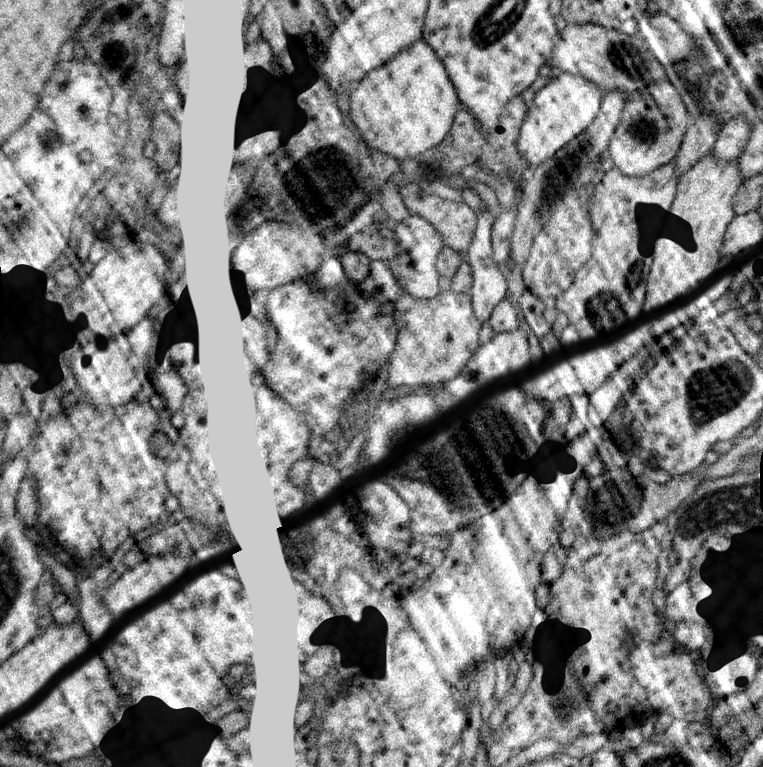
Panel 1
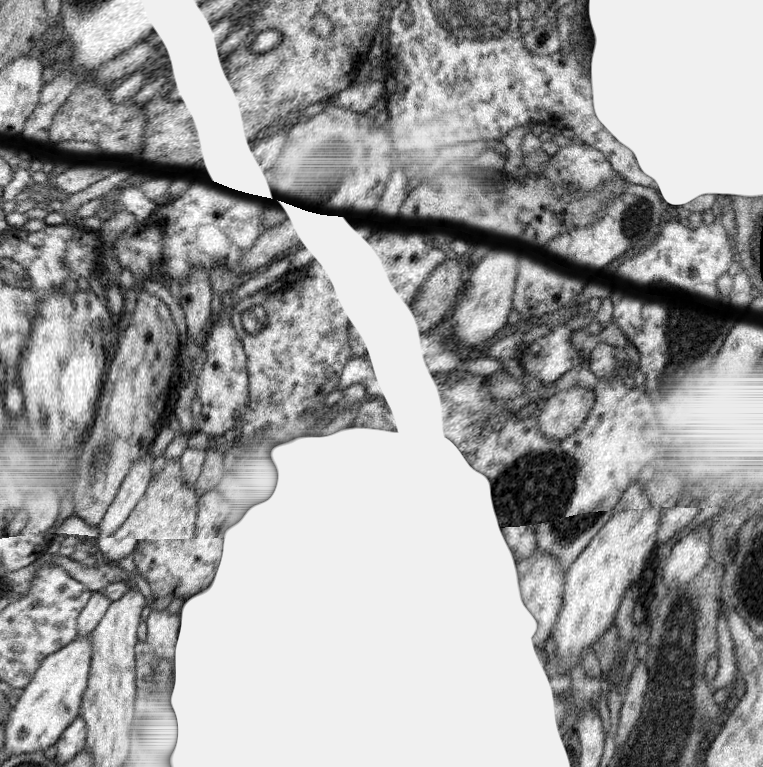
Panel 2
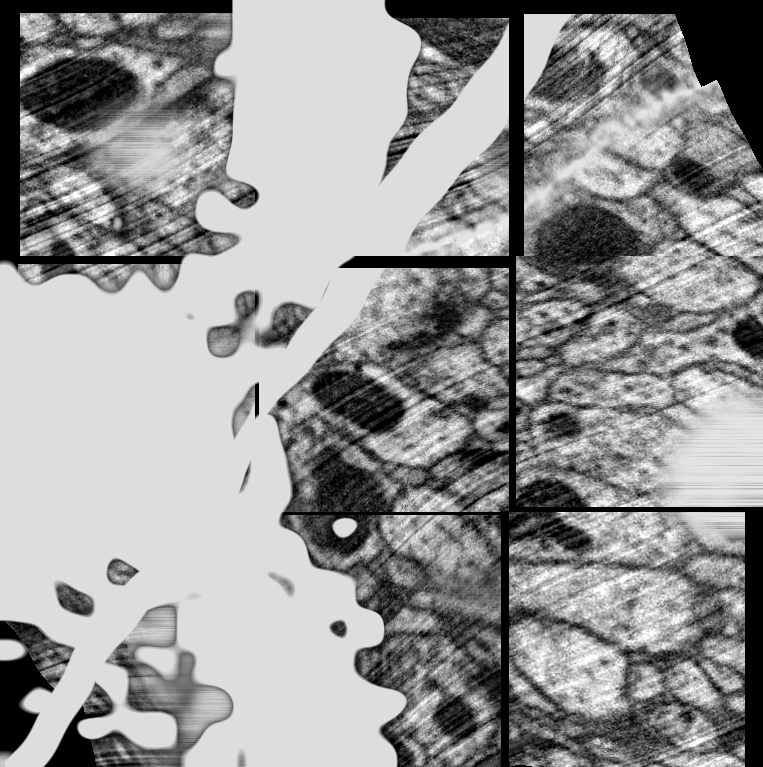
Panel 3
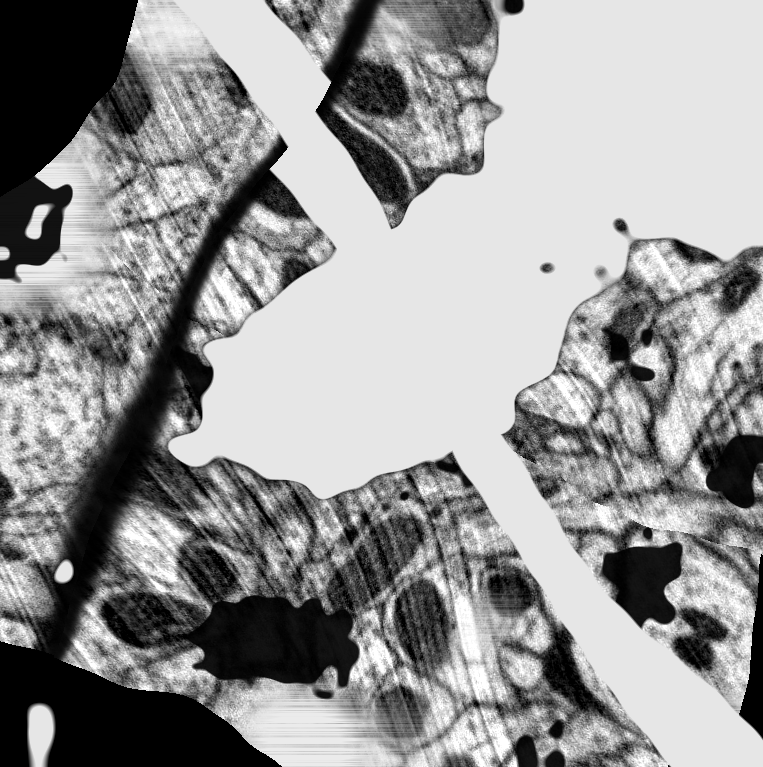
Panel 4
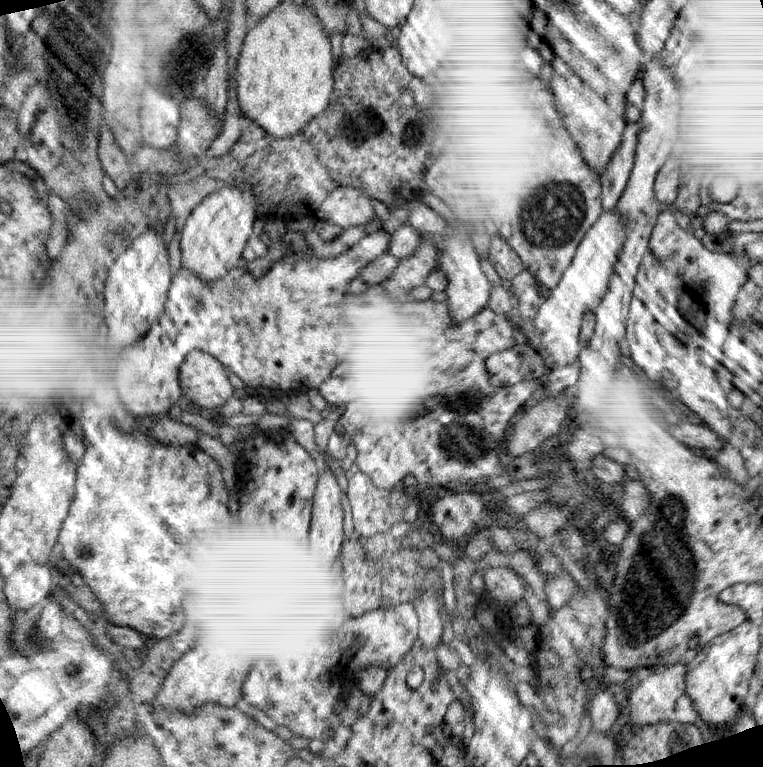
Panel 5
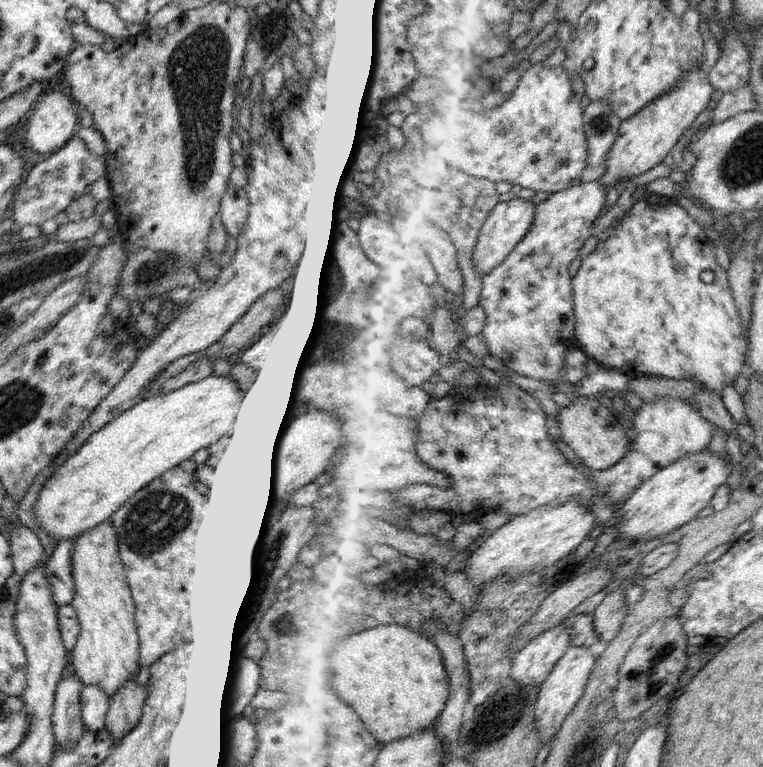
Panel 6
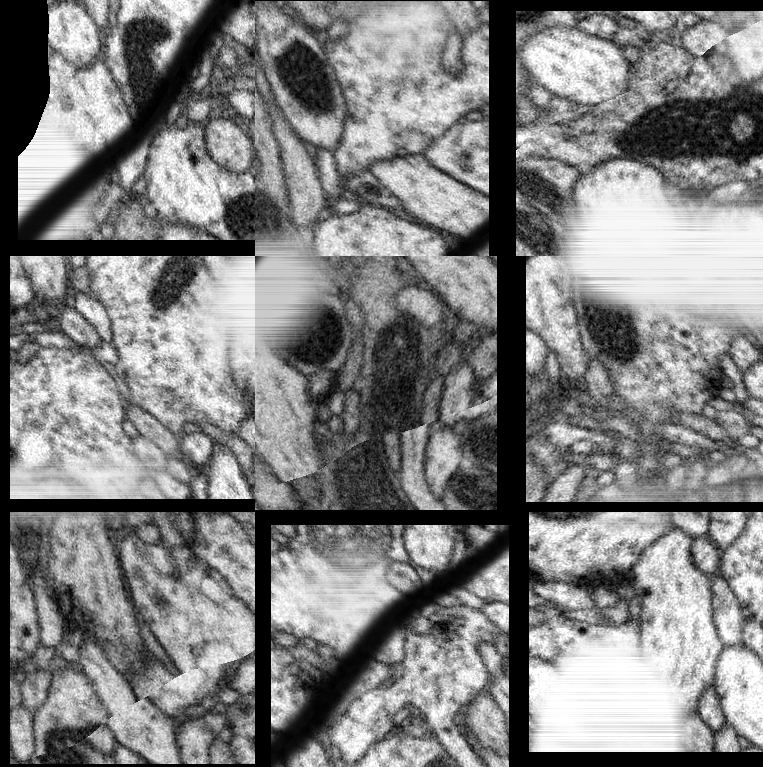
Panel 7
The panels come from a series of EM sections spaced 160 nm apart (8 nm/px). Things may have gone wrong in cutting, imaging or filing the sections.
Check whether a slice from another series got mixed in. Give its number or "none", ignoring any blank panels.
4

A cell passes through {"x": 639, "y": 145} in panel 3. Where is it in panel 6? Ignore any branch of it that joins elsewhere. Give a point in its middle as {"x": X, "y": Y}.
{"x": 563, "y": 688}

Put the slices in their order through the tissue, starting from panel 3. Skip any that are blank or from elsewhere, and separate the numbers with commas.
3, 1, 6, 5, 7, 2

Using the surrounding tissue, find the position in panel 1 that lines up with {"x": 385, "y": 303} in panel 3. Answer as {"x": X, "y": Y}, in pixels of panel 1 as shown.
{"x": 315, "y": 371}

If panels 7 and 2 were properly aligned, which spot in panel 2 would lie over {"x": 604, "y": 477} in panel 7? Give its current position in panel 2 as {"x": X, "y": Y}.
{"x": 152, "y": 227}

